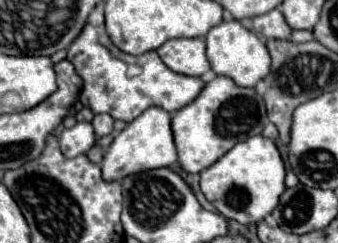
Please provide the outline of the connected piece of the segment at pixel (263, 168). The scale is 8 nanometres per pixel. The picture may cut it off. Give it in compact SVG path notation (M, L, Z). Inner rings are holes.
M254 135L238 145L234 145L226 155L222 155L214 165L200 173L200 189L204 197L226 217L242 225L252 225L262 221L280 201L284 193L286 169L276 143L264 135Z

